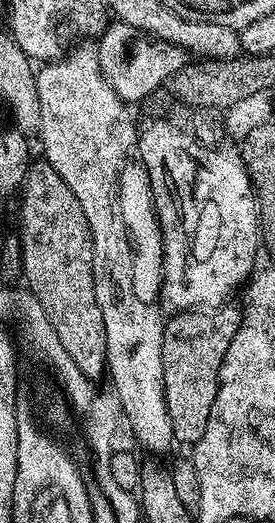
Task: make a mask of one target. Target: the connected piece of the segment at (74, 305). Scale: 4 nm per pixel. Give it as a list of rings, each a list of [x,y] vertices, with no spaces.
[[[43,159],[34,160],[29,164],[27,173],[24,174],[24,183],[20,197],[20,242],[18,248],[20,251],[19,264],[24,265],[24,281],[23,284],[38,299],[38,303],[42,303],[42,311],[46,315],[48,322],[52,324],[53,331],[58,335],[58,339],[62,343],[62,347],[66,347],[66,355],[70,355],[70,359],[74,359],[74,364],[78,367],[78,371],[82,371],[82,375],[93,379],[103,378],[106,373],[108,356],[106,355],[106,331],[102,323],[102,311],[96,302],[94,295],[94,271],[92,270],[92,236],[90,235],[90,227],[86,223],[86,214],[82,211],[81,204],[78,199],[74,199],[74,191],[70,191],[70,187],[66,187],[66,183],[62,179],[62,175],[58,175],[58,171],[54,171],[54,167],[50,167],[50,163]]]

